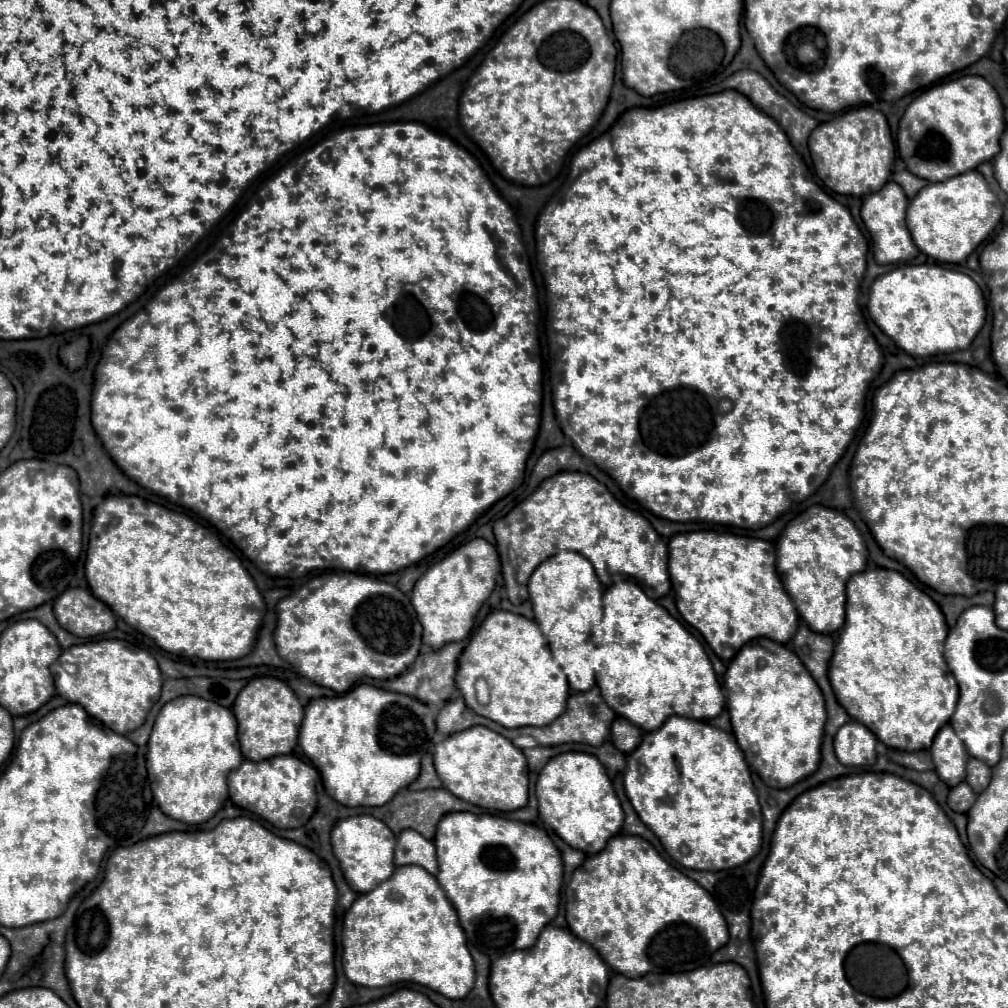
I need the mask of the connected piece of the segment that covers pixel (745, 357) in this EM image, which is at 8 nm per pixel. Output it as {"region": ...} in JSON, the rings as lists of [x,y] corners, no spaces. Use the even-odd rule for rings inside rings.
{"region":[[[720,91],[714,95],[676,101],[664,105],[664,107],[658,107],[658,109],[636,107],[636,109],[626,111],[614,123],[614,127],[610,131],[606,131],[600,139],[592,141],[588,147],[584,147],[578,153],[578,157],[572,159],[568,187],[566,187],[564,197],[560,199],[560,203],[548,203],[542,211],[542,215],[538,217],[538,223],[536,223],[538,269],[542,271],[544,281],[546,281],[546,291],[548,291],[547,337],[551,354],[555,354],[552,359],[552,387],[556,387],[554,389],[556,419],[558,419],[564,435],[568,435],[574,441],[574,445],[586,459],[594,461],[606,473],[610,471],[610,477],[620,485],[620,489],[630,499],[636,499],[642,505],[646,503],[646,507],[662,519],[668,519],[668,521],[712,521],[712,523],[724,523],[724,525],[734,525],[734,527],[742,527],[742,529],[762,529],[762,527],[770,525],[776,517],[786,513],[794,503],[808,499],[828,479],[830,469],[842,457],[844,449],[850,445],[855,431],[860,428],[863,421],[866,421],[867,415],[864,410],[866,391],[868,391],[870,381],[878,375],[878,371],[882,367],[880,347],[878,347],[876,339],[870,335],[870,331],[862,319],[860,307],[858,307],[858,285],[860,285],[860,279],[866,269],[868,243],[864,241],[864,235],[858,229],[858,225],[854,223],[850,211],[842,203],[832,199],[828,193],[824,193],[824,189],[814,179],[811,179],[810,175],[806,175],[806,170],[805,163],[796,153],[796,149],[790,145],[786,133],[780,129],[780,125],[776,121],[772,121],[772,117],[768,117],[764,111],[756,109],[742,93]],[[722,399],[728,399],[732,403],[732,409],[726,413],[720,411]]]}

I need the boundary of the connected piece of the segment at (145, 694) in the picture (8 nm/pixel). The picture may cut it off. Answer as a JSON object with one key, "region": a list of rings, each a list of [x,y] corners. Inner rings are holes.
{"region":[[[100,639],[64,649],[50,669],[60,697],[82,705],[96,721],[120,735],[136,731],[146,721],[152,705],[160,699],[162,673],[156,659],[148,651],[129,646],[120,639]],[[66,665],[74,665],[76,673],[70,675]]]}

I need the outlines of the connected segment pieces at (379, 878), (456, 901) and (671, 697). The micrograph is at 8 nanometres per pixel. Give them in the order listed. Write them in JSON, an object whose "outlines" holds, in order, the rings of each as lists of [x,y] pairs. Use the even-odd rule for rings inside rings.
{"outlines":[[[[354,815],[338,821],[332,829],[332,851],[340,861],[342,873],[356,893],[368,893],[386,881],[396,865],[394,865],[394,847],[396,835],[376,817],[372,815]]],[[[448,813],[438,823],[434,845],[440,867],[436,879],[454,905],[468,941],[492,961],[504,953],[532,947],[540,931],[556,917],[562,887],[562,857],[544,829],[490,813]]],[[[620,581],[606,589],[604,617],[600,625],[602,631],[596,639],[598,653],[594,657],[594,671],[600,693],[604,701],[608,701],[610,709],[644,731],[658,729],[670,715],[682,715],[698,721],[714,719],[716,715],[720,715],[726,701],[702,643],[662,605],[648,599],[634,581]]]]}

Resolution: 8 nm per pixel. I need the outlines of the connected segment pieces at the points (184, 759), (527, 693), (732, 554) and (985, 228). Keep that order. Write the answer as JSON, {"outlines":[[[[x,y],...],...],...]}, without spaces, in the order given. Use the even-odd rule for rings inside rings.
{"outlines":[[[[184,695],[166,703],[148,741],[148,779],[154,803],[164,815],[182,823],[204,823],[228,799],[226,777],[242,763],[236,717],[230,709],[202,697]]],[[[502,609],[484,619],[462,651],[456,687],[470,709],[510,729],[552,723],[564,713],[570,695],[566,675],[554,661],[540,627],[532,619]]],[[[692,531],[678,533],[668,543],[670,581],[676,591],[676,605],[682,617],[696,627],[712,651],[730,661],[744,643],[756,637],[768,637],[788,643],[798,629],[798,613],[782,587],[776,571],[776,549],[770,541]]],[[[978,171],[962,173],[942,183],[928,183],[908,205],[906,223],[920,251],[940,263],[964,261],[998,225],[1002,205]]]]}

